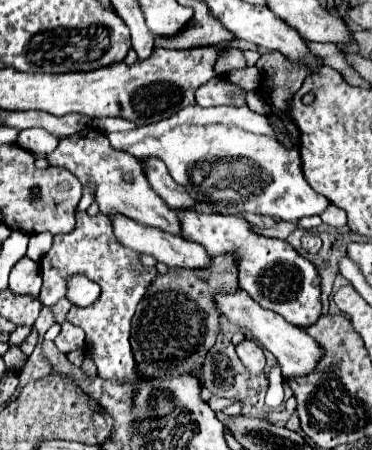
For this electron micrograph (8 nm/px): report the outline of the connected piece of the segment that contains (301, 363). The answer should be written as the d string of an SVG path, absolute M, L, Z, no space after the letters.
M238 290L234 294L218 294L216 302L218 302L220 312L226 318L230 318L240 328L244 328L244 332L250 332L254 336L254 340L258 340L266 350L270 350L278 358L282 376L286 376L286 378L308 376L318 366L318 360L322 360L322 356L324 356L322 346L314 338L310 338L306 330L302 330L298 326L290 326L282 316L278 316L272 310L264 310L244 290Z

